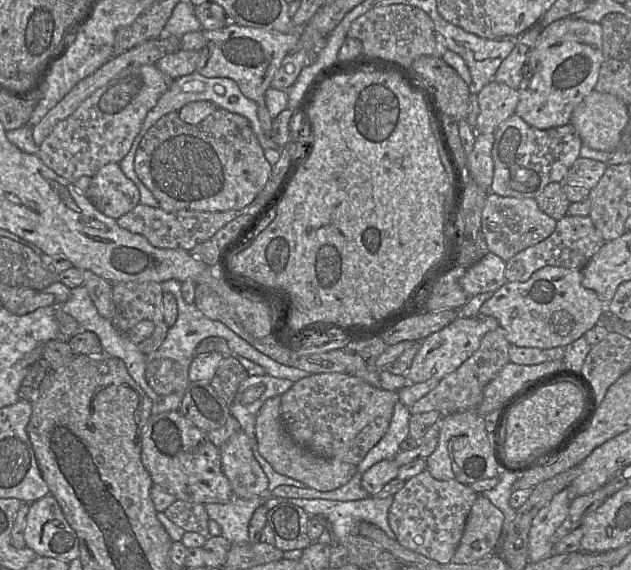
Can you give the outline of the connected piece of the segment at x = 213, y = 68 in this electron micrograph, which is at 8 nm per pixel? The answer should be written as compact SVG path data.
M234 23L217 30L204 30L204 38L205 46L199 51L196 71L207 78L226 77L234 80L243 95L257 103L261 127L270 136L273 119L266 107L265 93L271 87L284 57L299 42L299 36Z

